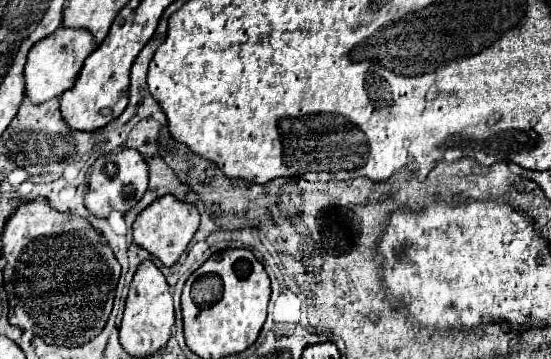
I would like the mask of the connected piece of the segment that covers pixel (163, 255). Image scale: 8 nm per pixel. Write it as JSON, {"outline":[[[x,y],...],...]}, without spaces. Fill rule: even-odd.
{"outline":[[[161,196],[159,200],[155,200],[155,204],[149,204],[133,222],[133,240],[149,254],[157,256],[165,266],[173,266],[189,246],[197,228],[199,228],[199,212],[193,204],[177,200],[175,196]]]}

